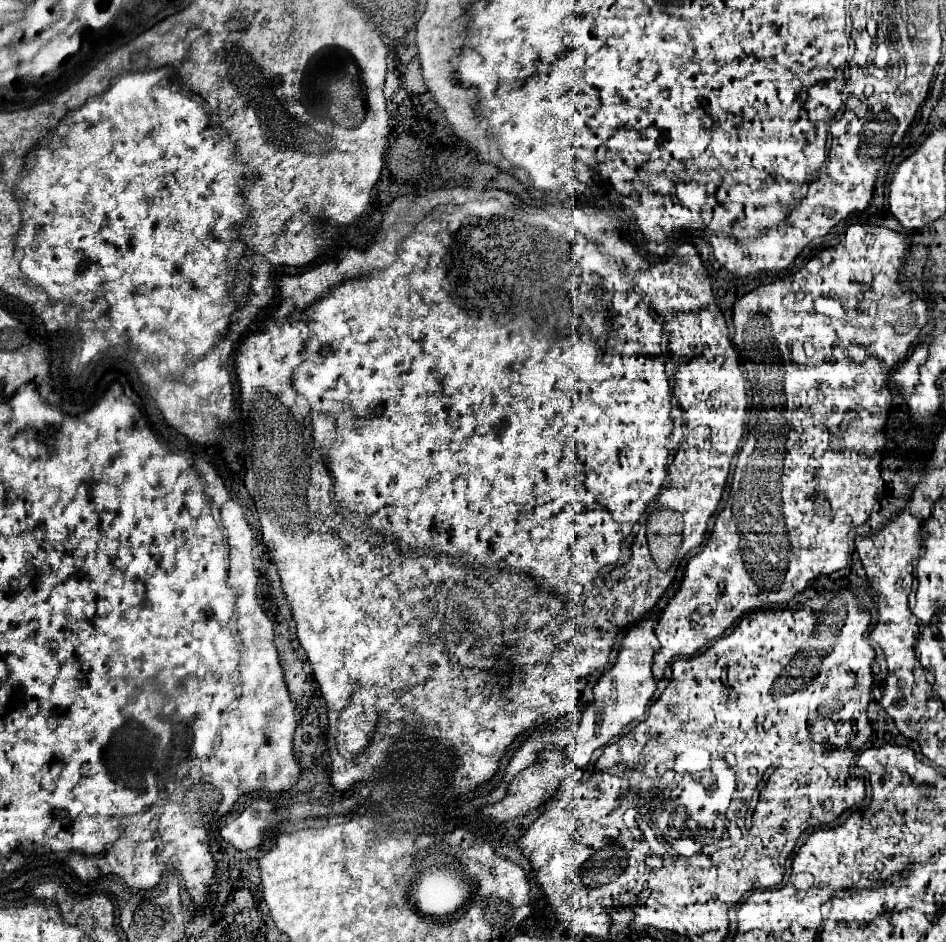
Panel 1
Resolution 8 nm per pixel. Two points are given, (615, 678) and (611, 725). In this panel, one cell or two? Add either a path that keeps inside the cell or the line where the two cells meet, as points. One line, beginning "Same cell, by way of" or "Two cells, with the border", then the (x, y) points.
Same cell, by way of (621, 694), (614, 726)

